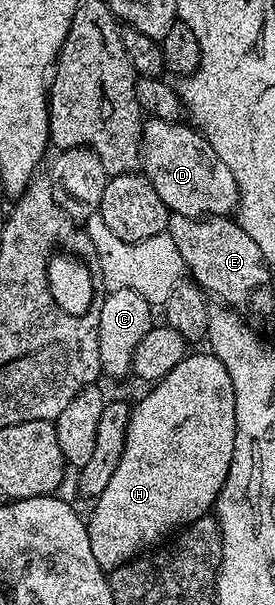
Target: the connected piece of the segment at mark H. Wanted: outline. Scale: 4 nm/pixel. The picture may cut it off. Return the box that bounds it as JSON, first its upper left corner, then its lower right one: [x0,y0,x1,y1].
[86,353,235,573]

